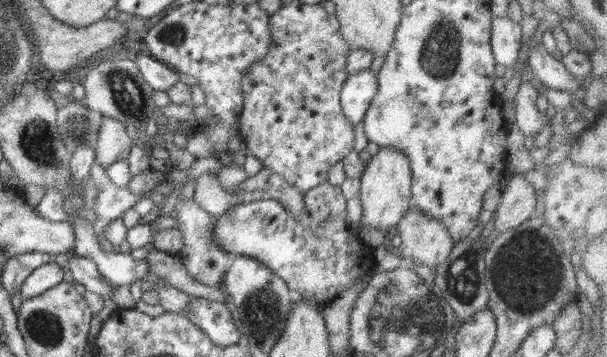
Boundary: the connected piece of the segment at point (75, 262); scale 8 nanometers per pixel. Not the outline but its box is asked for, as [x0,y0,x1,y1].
[64,247,113,300]

